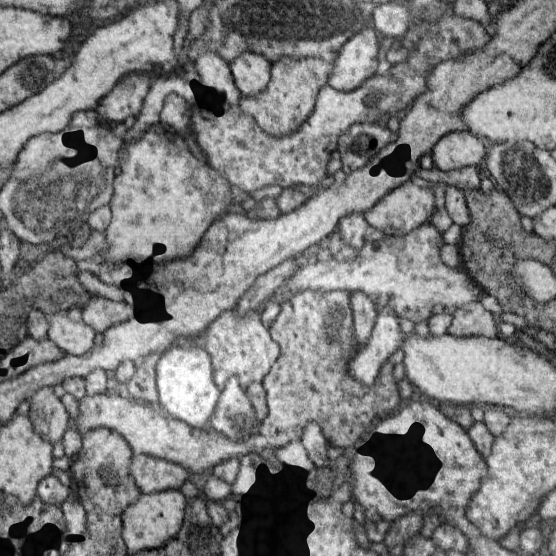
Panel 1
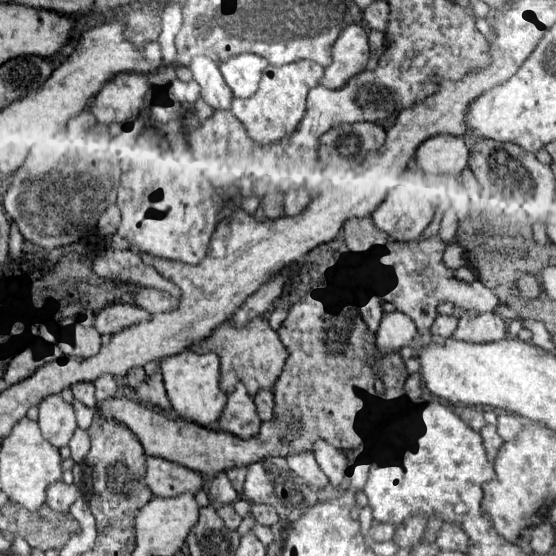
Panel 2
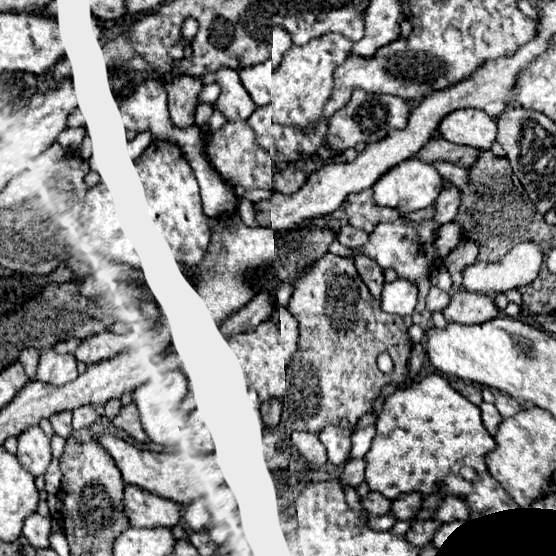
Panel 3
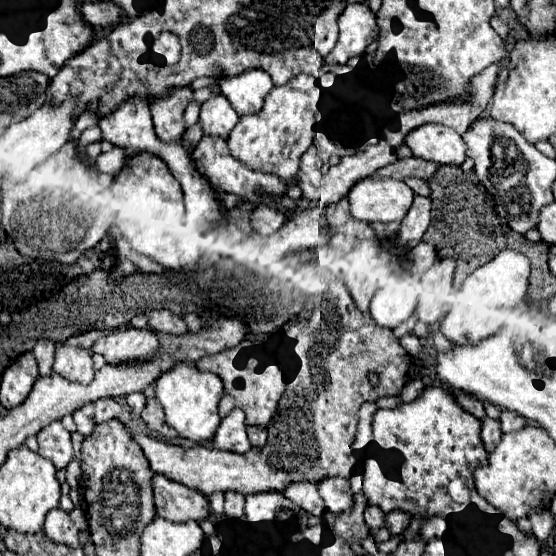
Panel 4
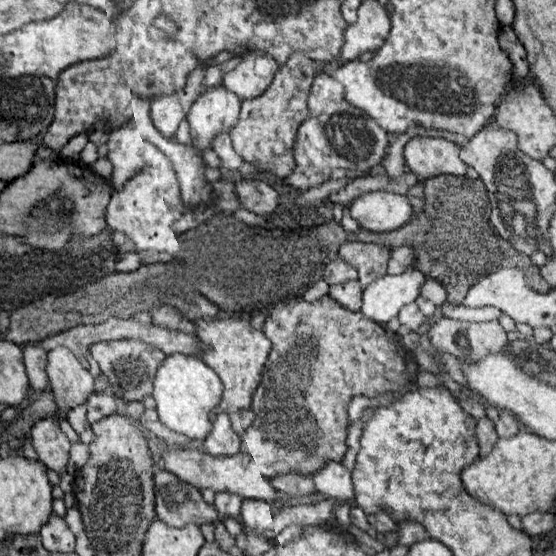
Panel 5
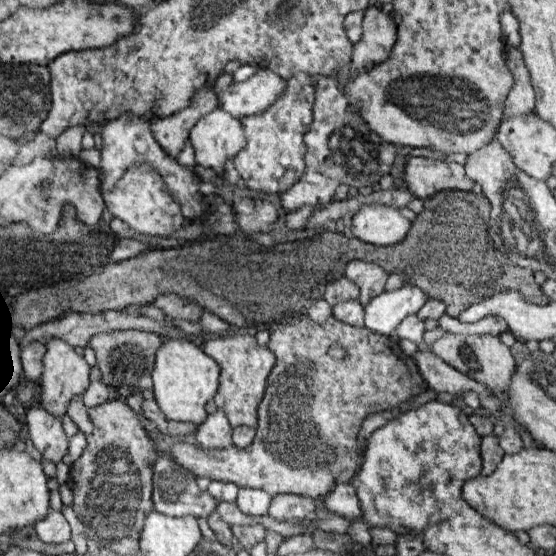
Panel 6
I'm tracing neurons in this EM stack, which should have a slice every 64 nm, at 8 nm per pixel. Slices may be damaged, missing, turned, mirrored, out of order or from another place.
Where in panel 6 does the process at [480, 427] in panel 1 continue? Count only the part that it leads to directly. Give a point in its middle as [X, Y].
[492, 453]

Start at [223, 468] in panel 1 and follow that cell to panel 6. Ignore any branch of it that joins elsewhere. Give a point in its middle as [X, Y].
[222, 491]

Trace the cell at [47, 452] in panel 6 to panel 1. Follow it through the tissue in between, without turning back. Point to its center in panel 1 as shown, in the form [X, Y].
[48, 414]

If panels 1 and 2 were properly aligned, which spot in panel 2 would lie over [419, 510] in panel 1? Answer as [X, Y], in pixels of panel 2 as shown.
[428, 511]

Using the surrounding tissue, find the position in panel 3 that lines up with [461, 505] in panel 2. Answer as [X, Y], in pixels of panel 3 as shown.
[468, 476]

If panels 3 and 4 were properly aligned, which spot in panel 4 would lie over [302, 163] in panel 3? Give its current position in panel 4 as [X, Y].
[286, 201]

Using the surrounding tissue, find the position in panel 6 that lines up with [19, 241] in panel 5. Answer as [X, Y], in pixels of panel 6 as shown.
[15, 228]

